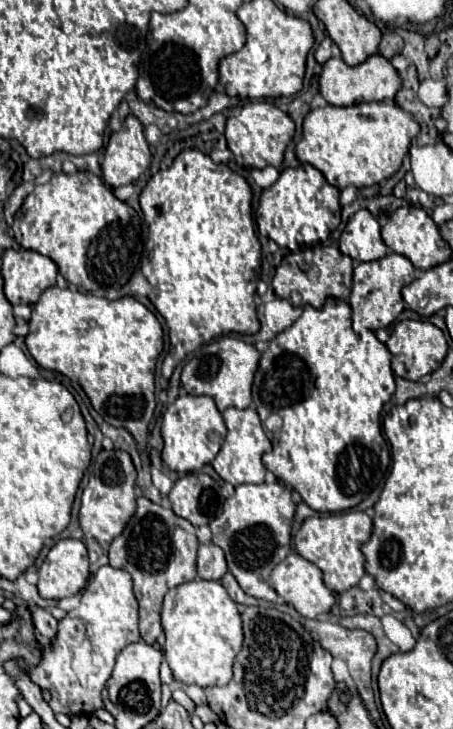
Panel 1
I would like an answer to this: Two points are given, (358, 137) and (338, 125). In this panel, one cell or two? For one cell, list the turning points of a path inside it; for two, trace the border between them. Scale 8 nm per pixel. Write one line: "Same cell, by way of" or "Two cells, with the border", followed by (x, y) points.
Same cell, by way of (352, 127), (342, 120)

